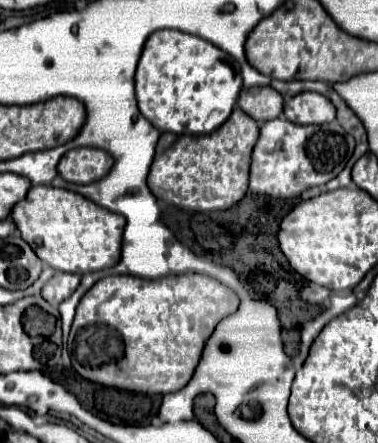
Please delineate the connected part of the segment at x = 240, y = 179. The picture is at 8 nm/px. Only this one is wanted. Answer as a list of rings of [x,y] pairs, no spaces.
[[[234,108],[230,118],[206,136],[164,132],[148,172],[148,188],[156,198],[188,212],[228,210],[248,192],[250,152],[256,140],[258,124],[240,108]]]

